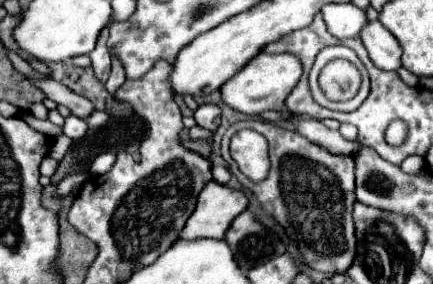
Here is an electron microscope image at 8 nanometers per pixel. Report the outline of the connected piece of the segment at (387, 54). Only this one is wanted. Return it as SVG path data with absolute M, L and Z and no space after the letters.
M380 21L368 23L368 27L362 29L362 43L372 59L372 63L384 71L396 71L400 69L400 43L396 43L394 35L384 29Z

